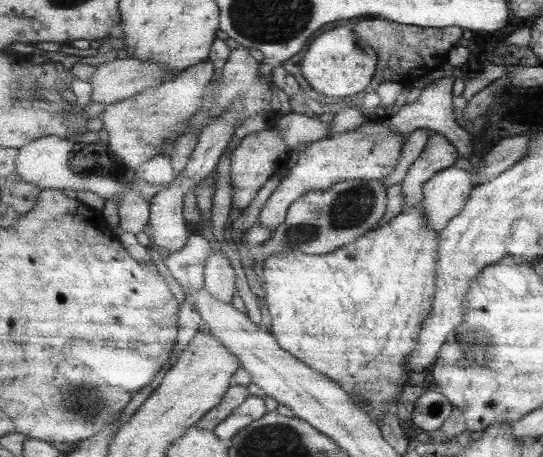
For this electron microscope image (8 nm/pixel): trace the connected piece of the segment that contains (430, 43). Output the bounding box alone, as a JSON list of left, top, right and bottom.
[355,18,465,83]

